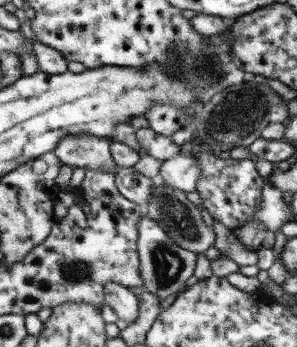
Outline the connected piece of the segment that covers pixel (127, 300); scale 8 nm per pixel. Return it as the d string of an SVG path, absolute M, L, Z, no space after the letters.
M116 281L109 282L105 287L104 305L111 307L119 318L129 323L135 323L140 316L139 297L130 288Z

